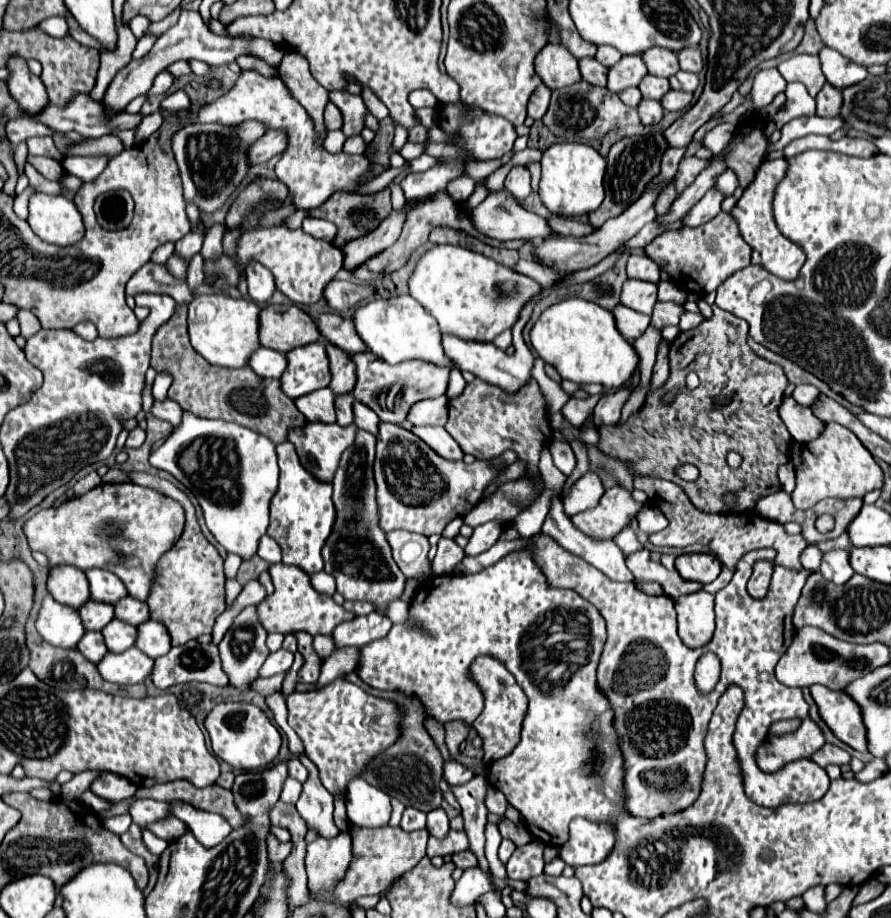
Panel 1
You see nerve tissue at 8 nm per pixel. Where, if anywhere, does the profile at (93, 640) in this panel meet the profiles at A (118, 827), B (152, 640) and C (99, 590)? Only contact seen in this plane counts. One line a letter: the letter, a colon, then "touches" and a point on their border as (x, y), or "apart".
A: apart
B: apart
C: apart

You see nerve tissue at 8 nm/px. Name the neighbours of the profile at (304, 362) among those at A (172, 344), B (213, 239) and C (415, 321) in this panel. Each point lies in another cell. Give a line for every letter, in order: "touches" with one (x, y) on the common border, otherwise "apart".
A: touches (284, 391)
B: apart
C: apart

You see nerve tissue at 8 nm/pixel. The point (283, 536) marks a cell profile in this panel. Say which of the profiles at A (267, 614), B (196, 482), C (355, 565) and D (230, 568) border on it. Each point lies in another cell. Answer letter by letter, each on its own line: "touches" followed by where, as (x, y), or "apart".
A: touches (296, 566)
B: touches (276, 488)
C: touches (332, 526)
D: apart

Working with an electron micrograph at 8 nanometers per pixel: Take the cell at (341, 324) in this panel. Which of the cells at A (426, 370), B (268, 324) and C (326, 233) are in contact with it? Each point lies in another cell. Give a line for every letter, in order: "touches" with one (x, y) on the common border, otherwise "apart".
A: touches (360, 352)
B: touches (318, 330)
C: apart

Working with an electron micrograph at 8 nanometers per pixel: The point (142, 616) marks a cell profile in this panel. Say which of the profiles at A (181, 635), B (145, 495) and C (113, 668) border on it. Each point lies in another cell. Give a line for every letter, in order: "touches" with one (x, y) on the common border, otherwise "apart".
A: touches (148, 609)
B: touches (137, 599)
C: apart

